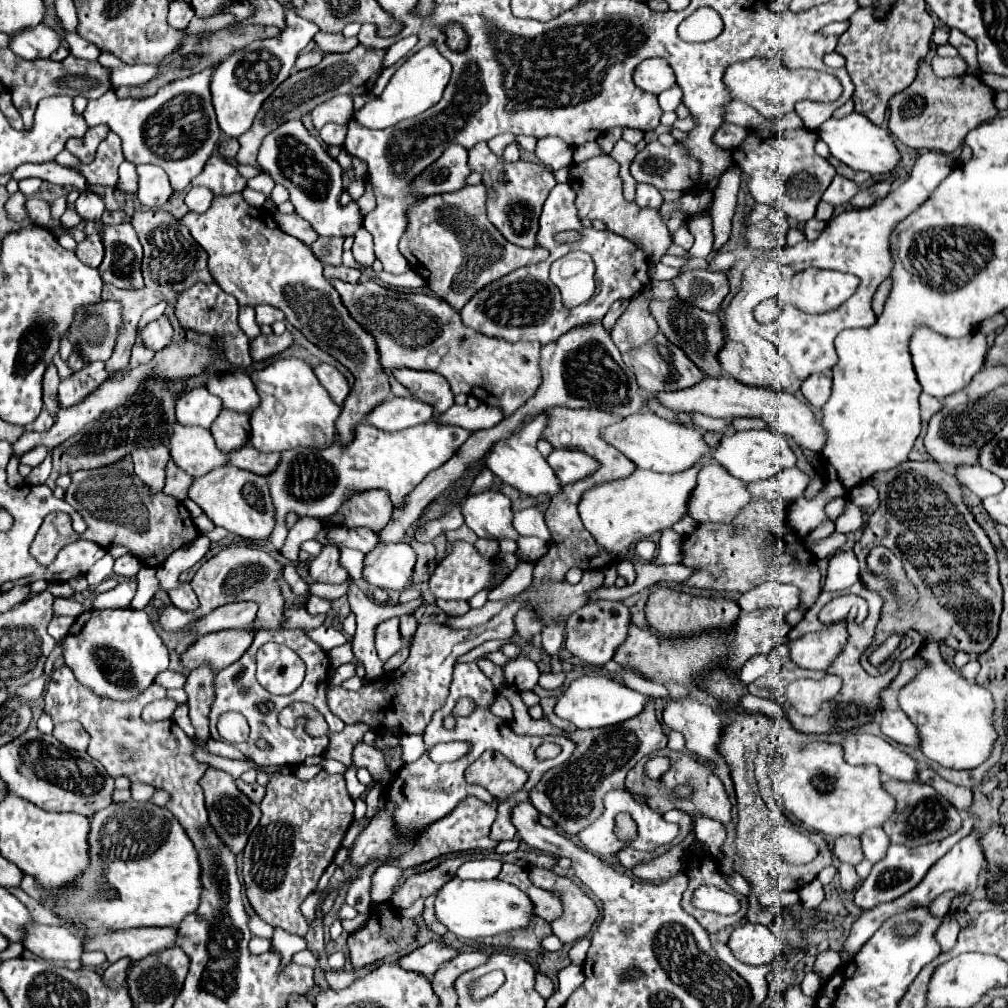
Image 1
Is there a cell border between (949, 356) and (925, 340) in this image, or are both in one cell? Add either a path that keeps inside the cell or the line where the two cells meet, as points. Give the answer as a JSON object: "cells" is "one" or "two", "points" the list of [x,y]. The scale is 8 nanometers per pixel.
{"cells":"one","points":[[937,346]]}

